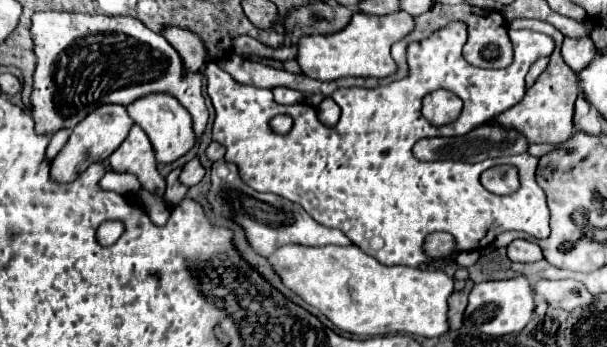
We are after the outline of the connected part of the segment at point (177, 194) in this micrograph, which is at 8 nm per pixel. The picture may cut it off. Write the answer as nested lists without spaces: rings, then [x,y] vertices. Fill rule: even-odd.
[[[181,168],[172,170],[166,177],[167,183],[166,192],[164,193],[164,199],[167,205],[174,207],[176,206],[186,195],[189,188],[182,185],[179,181],[179,175]]]

